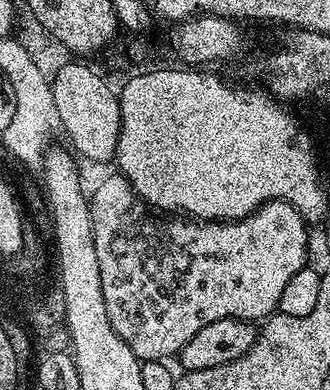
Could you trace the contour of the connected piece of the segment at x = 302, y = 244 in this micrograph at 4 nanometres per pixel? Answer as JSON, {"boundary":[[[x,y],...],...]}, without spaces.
{"boundary":[[[119,173],[108,175],[96,188],[91,188],[90,202],[90,221],[94,229],[94,248],[98,259],[98,275],[101,278],[102,297],[106,303],[106,313],[110,319],[110,325],[122,341],[126,341],[128,351],[131,352],[137,360],[147,361],[149,359],[167,360],[167,355],[175,356],[180,350],[188,344],[190,337],[198,333],[198,329],[206,329],[210,321],[222,321],[223,319],[246,319],[249,321],[263,321],[273,314],[280,306],[282,289],[309,262],[308,259],[308,227],[304,216],[294,209],[292,203],[284,199],[271,199],[268,203],[263,203],[256,211],[251,211],[246,217],[233,219],[231,221],[205,221],[191,217],[160,217],[164,219],[151,219],[150,208],[147,203],[141,199],[130,181],[125,179]]]}

